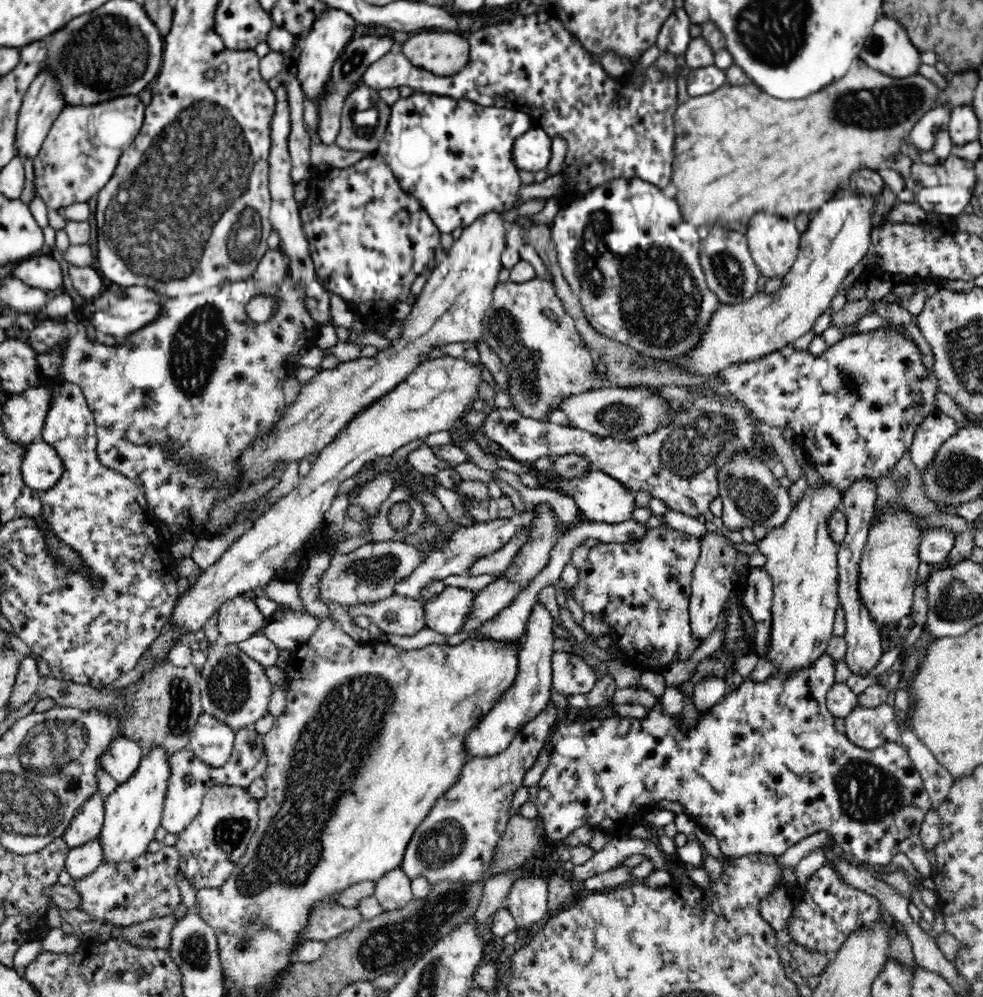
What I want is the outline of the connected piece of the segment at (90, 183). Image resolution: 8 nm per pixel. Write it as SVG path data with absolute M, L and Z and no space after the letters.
M138 95L120 96L94 106L68 104L60 112L33 160L34 186L48 207L88 202L113 178L116 166L144 124L145 106Z

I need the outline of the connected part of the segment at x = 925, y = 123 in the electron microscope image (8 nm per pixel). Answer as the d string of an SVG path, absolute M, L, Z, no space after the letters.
M948 103L930 110L922 119L913 127L910 132L912 148L919 150L932 150L934 148L934 139L939 132L949 130L949 121L951 120L952 106Z

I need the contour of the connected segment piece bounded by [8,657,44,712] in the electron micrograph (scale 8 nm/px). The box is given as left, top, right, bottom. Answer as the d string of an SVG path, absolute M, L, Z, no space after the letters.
M26 657L21 661L12 694L8 700L11 712L18 710L30 700L32 694L38 690L43 672L44 667L38 657Z

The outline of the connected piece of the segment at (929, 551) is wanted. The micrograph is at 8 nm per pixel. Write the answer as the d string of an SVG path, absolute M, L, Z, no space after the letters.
M930 528L923 531L919 555L930 566L943 563L954 548L955 534L945 528Z

